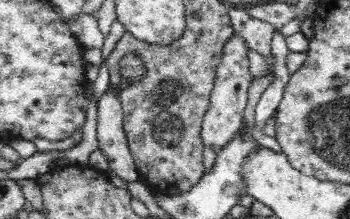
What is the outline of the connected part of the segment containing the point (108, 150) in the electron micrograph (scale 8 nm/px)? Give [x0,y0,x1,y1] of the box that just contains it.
[97,86,140,182]

